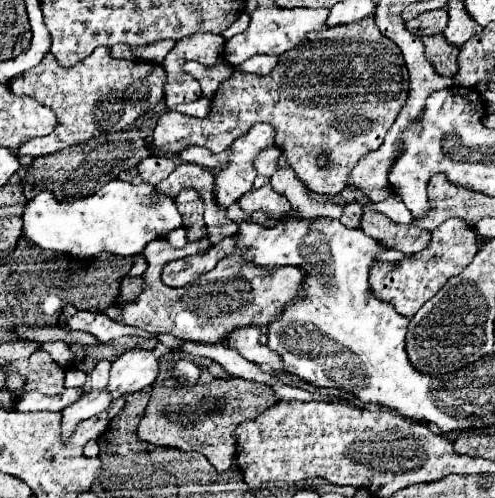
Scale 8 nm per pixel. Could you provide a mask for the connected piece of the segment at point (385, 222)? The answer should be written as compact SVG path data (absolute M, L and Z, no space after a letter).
M355 200L363 206L363 214L361 214L361 230L379 240L379 244L383 244L387 250L399 250L403 254L415 254L421 252L423 248L427 248L427 242L431 240L431 232L421 230L417 226L405 226L405 224L397 224L391 222L385 214L373 210L367 206L369 200Z

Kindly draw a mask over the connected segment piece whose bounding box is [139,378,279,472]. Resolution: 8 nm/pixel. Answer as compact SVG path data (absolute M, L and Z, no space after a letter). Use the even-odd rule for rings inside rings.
M243 378L213 380L197 386L153 386L151 400L139 424L139 438L155 446L171 446L183 452L203 454L219 472L233 464L235 428L249 418L257 418L263 410L277 404L279 396L269 384L249 382Z

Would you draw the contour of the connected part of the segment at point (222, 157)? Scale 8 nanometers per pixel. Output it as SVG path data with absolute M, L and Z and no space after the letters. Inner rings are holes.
M185 148L183 152L177 154L177 158L181 158L183 162L193 162L193 164L199 164L203 168L209 168L209 170L215 170L215 168L221 168L225 166L227 162L227 156L231 155L231 149L227 148L221 154L211 154L207 152L207 148Z

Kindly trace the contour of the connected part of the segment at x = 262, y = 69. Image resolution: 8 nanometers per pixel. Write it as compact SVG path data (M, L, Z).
M253 56L245 60L245 64L239 66L241 72L253 72L253 74L269 74L277 64L277 56Z

